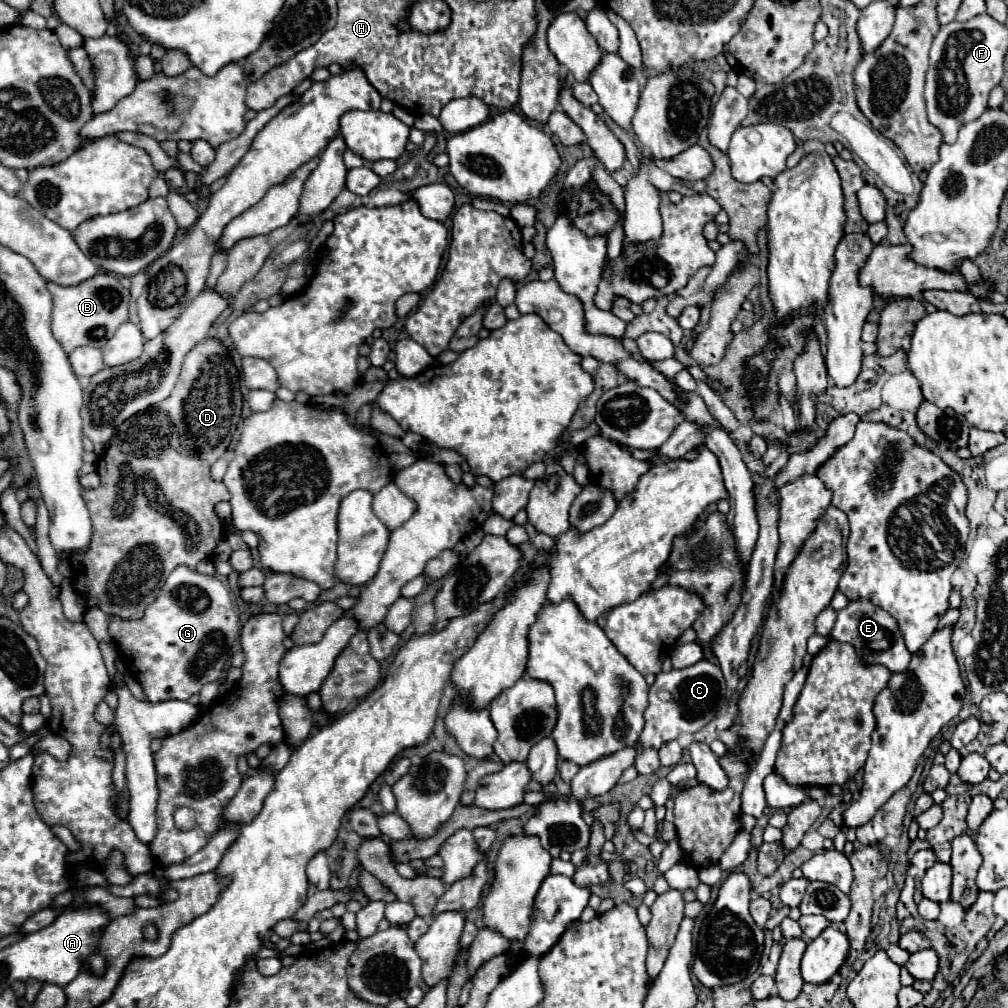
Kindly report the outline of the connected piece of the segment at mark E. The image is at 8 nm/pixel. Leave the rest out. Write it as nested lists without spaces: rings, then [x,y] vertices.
[[[851,601],[845,609],[841,609],[837,613],[837,621],[831,631],[831,637],[837,641],[855,645],[859,657],[865,663],[885,665],[891,673],[905,671],[909,665],[909,659],[911,659],[911,653],[903,641],[903,633],[899,633],[897,621],[887,611],[871,605],[869,601]]]

